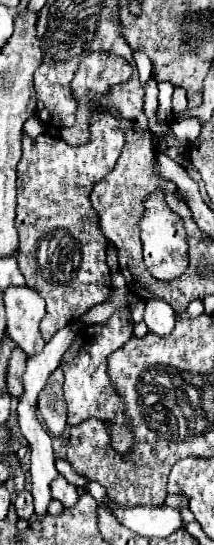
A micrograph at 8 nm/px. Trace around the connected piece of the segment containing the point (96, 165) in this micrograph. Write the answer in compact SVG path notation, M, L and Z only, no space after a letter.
M98 107L90 117L90 139L84 145L70 147L60 137L48 133L36 139L26 133L22 137L16 203L16 229L20 235L18 267L26 285L46 301L46 315L40 323L46 341L94 305L104 303L112 291L110 269L106 265L106 237L100 227L86 227L86 211L94 213L90 191L108 175L122 147L124 131L118 119L104 107Z

